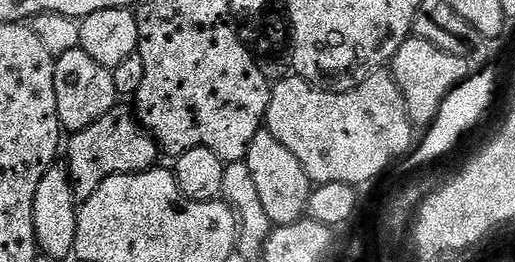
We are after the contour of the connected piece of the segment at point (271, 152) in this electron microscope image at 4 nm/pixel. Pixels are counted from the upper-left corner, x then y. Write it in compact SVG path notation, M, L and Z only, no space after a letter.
M262 128L250 144L246 161L250 172L254 172L262 208L266 208L266 216L270 216L273 227L294 224L307 215L314 184L306 176L298 156L294 156L286 144L279 142L267 128Z

